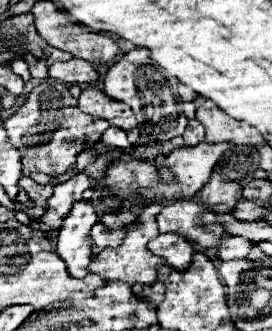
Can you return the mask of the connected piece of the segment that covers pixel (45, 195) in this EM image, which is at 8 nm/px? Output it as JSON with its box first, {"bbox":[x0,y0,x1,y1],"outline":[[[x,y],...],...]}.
{"bbox":[18,176,52,206],"outline":[[[24,176],[20,182],[18,182],[28,194],[30,194],[30,198],[34,201],[35,204],[41,204],[43,206],[47,206],[46,200],[52,196],[52,184],[46,184],[46,186],[42,186],[42,184],[36,184],[32,178],[28,178],[28,176]]]}

